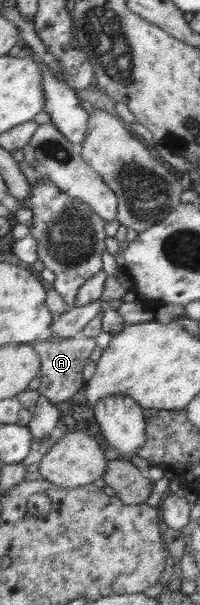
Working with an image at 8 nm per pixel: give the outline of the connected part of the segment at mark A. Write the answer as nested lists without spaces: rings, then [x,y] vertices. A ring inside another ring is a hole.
[[[76,335],[74,337],[49,337],[35,341],[34,350],[41,360],[40,372],[38,377],[41,383],[38,392],[41,397],[46,397],[51,403],[61,403],[71,399],[84,384],[82,371],[87,365],[89,355],[95,353],[98,345],[95,338],[87,338]]]

